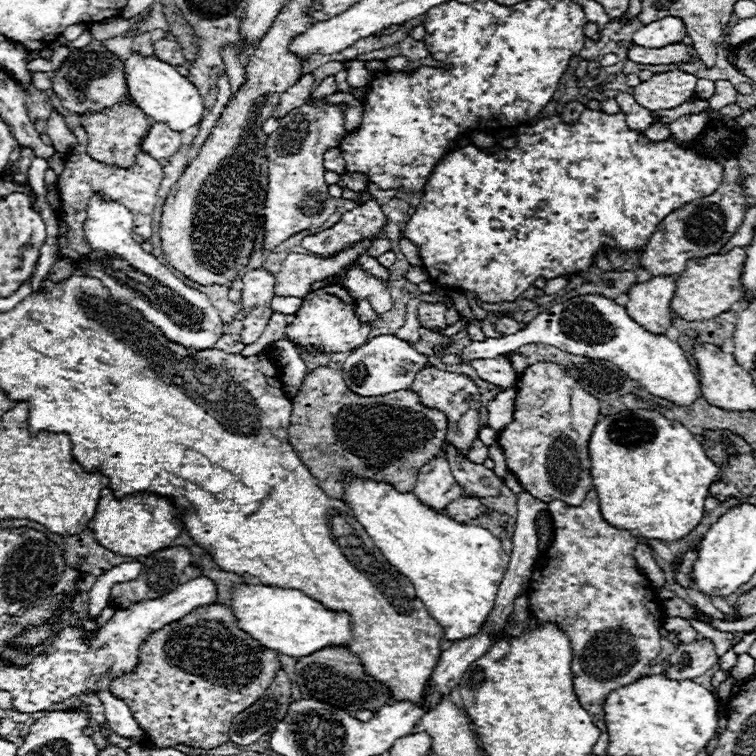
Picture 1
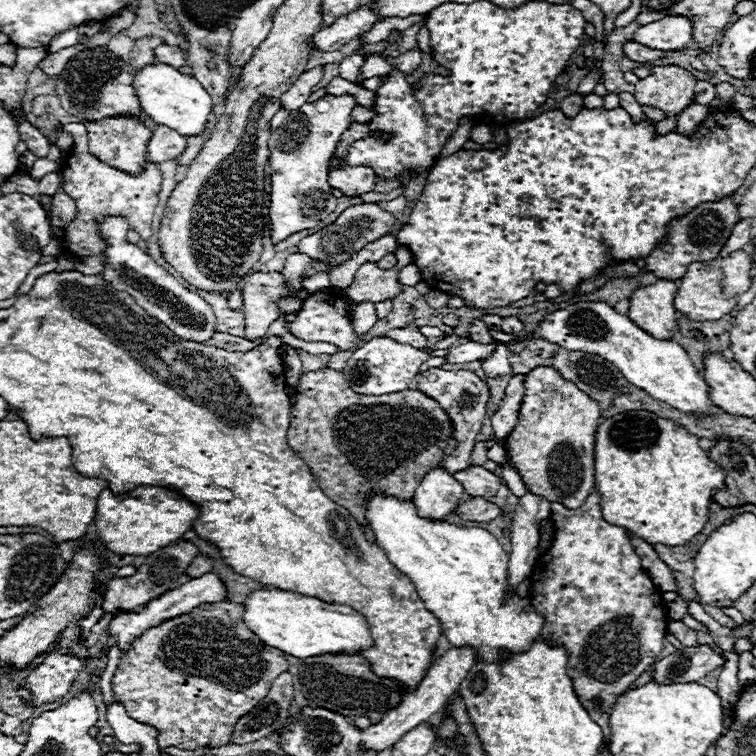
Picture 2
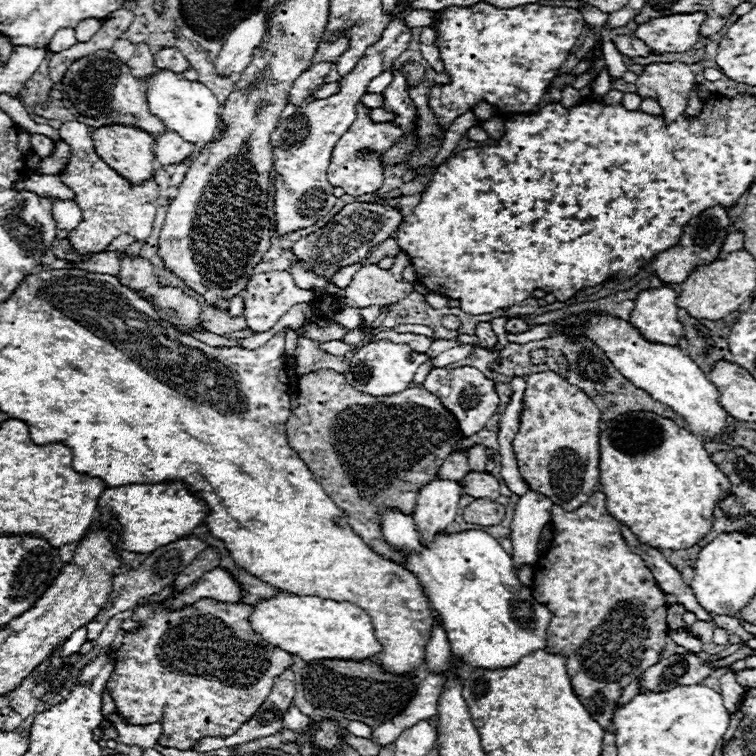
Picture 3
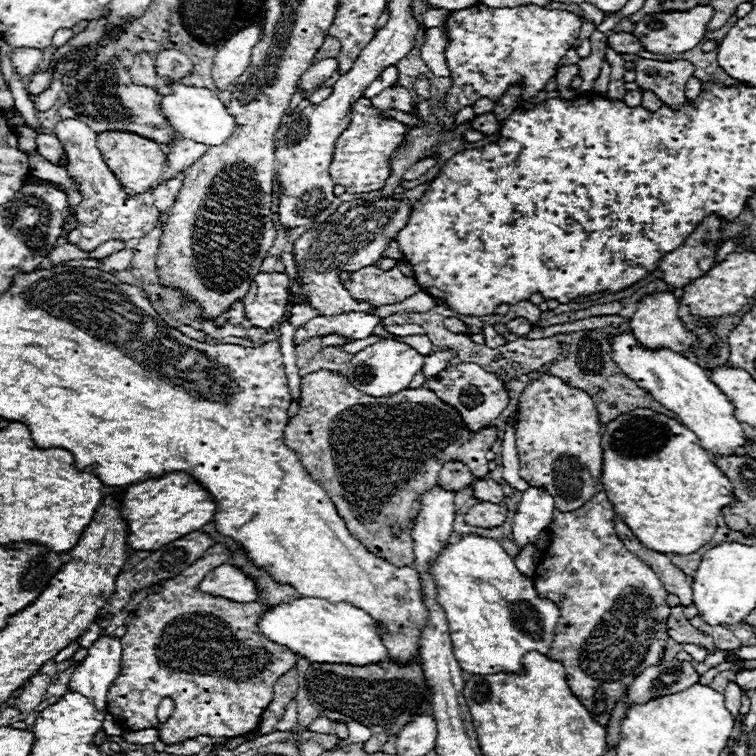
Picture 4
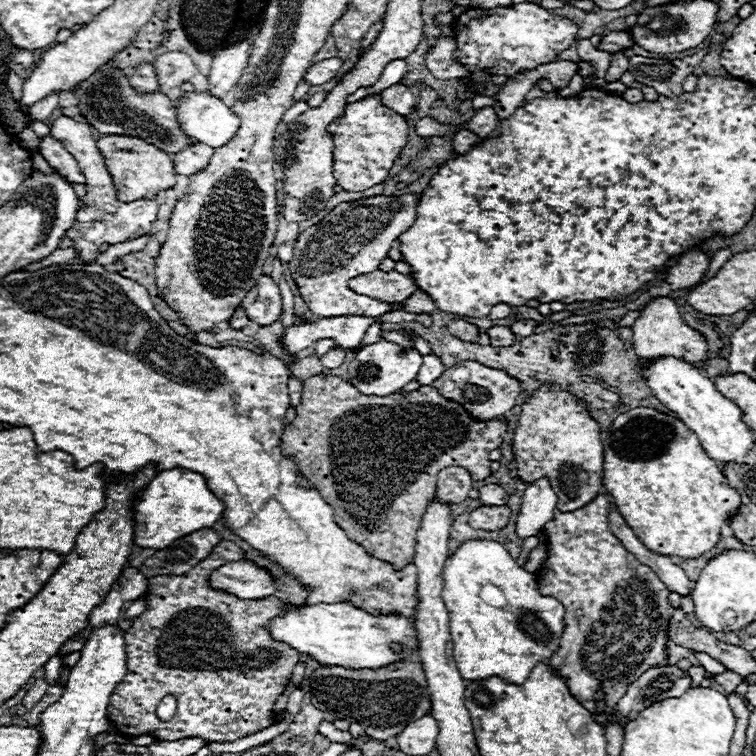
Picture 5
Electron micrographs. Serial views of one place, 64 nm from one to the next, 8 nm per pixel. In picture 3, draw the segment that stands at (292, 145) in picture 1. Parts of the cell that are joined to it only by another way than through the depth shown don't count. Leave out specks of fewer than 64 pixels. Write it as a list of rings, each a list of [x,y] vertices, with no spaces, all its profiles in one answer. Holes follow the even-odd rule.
[[[394,20],[382,34],[382,38],[364,52],[364,58],[356,64],[356,68],[340,80],[342,88],[338,94],[314,100],[312,104],[298,108],[294,116],[286,118],[278,124],[278,128],[270,136],[272,152],[274,152],[274,220],[276,234],[286,236],[300,228],[314,226],[322,220],[336,204],[336,196],[332,194],[334,186],[326,180],[326,170],[332,158],[332,150],[340,136],[350,128],[352,120],[356,120],[356,104],[360,96],[366,92],[366,86],[378,74],[392,70],[394,60],[406,50],[410,42],[410,28],[402,24],[402,20]]]

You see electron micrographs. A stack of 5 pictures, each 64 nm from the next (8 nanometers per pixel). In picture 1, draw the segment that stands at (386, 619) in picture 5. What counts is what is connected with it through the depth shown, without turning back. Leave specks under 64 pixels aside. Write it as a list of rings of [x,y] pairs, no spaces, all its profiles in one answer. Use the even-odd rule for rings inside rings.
[[[240,584],[232,590],[230,604],[238,626],[262,646],[280,654],[300,658],[324,646],[344,646],[350,640],[350,618],[334,614],[300,590],[286,590],[268,584]]]

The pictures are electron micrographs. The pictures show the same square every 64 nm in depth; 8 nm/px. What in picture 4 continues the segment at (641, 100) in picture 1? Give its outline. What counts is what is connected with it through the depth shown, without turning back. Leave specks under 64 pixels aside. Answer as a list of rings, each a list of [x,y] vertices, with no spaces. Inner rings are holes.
[[[640,58],[634,62],[636,84],[640,90],[654,92],[666,106],[672,110],[680,110],[686,102],[686,84],[690,80],[690,62],[674,60],[674,62],[658,62]]]

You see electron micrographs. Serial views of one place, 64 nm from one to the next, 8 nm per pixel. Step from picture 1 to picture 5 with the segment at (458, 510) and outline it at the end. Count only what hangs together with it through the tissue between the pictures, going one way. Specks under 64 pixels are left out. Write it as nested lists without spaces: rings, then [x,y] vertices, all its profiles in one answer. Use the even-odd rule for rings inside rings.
[[[480,506],[470,512],[470,526],[476,530],[500,530],[508,524],[512,512],[508,506]]]

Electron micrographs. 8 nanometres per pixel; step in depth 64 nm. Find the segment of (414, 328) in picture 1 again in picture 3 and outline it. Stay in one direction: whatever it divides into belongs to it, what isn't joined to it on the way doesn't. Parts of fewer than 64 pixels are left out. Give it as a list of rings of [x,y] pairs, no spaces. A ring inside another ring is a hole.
[[[384,330],[378,336],[374,336],[374,340],[392,340],[396,344],[408,344],[416,352],[426,352],[430,348],[430,344],[432,344],[432,340],[426,338],[426,336],[412,334],[412,332],[400,334],[400,332],[394,332],[394,330]]]

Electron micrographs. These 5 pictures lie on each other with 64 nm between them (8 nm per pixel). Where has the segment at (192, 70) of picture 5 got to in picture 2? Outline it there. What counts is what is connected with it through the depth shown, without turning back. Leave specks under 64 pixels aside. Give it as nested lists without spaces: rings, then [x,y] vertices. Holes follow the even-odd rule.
[[[158,44],[156,50],[156,60],[162,62],[162,64],[172,64],[174,68],[182,68],[186,66],[186,58],[184,58],[184,52],[182,48],[178,46],[168,46],[168,44]]]

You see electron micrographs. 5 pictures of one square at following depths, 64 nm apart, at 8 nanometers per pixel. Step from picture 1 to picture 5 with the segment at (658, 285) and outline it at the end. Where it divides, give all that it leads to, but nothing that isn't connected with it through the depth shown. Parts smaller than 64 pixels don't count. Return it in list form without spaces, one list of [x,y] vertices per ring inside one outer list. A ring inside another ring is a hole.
[[[660,296],[660,298],[650,300],[640,310],[640,316],[636,318],[636,322],[632,324],[632,332],[634,332],[634,336],[632,336],[634,352],[640,360],[654,360],[660,356],[676,356],[676,358],[688,360],[690,364],[698,364],[708,358],[706,338],[682,320],[676,302],[668,296]]]

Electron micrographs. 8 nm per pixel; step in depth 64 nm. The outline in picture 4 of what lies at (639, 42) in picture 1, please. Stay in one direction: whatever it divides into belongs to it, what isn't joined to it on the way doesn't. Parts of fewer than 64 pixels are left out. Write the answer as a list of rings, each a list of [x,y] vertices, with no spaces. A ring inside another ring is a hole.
[[[696,6],[688,12],[666,12],[666,14],[654,14],[646,16],[644,20],[636,22],[636,28],[632,34],[644,44],[648,52],[654,54],[676,54],[676,52],[688,52],[692,50],[706,34],[706,24],[712,18],[714,10],[710,6]]]

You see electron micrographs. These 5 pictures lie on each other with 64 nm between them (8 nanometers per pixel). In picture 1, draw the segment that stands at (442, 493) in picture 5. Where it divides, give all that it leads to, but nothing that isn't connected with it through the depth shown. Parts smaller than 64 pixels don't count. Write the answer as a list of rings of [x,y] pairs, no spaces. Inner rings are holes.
[[[422,368],[416,374],[416,380],[412,382],[412,392],[418,394],[420,402],[426,408],[436,408],[442,410],[448,418],[448,432],[446,432],[446,440],[450,440],[452,444],[456,444],[460,448],[460,452],[466,456],[468,448],[472,444],[472,440],[478,436],[478,410],[480,410],[480,390],[476,388],[476,384],[462,376],[462,374],[452,374],[452,372],[442,372],[436,368]]]

